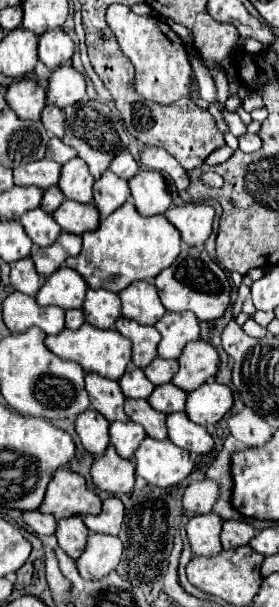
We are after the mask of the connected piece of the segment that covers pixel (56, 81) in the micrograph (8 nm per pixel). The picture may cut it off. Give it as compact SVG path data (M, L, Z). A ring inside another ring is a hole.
M66 64L52 70L46 88L48 102L52 102L58 108L66 108L70 104L76 104L84 96L86 96L86 82L78 70Z

